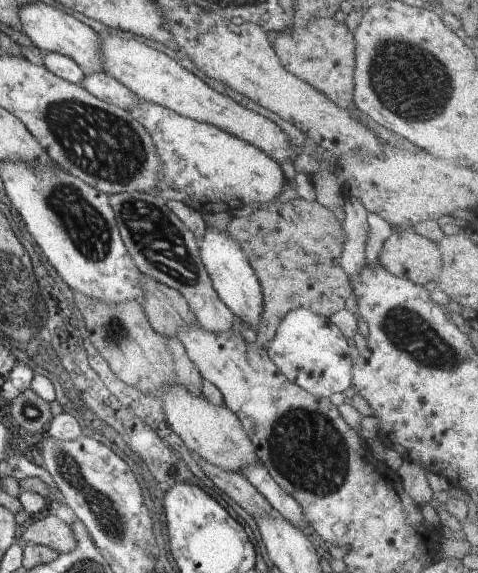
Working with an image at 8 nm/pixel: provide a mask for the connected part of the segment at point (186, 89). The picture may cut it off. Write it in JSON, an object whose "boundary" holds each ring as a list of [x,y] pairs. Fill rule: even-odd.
{"boundary":[[[106,33],[106,36],[102,35],[101,38],[100,53],[102,53],[102,63],[104,63],[103,72],[116,78],[142,101],[150,101],[194,121],[218,127],[238,137],[240,141],[246,141],[258,147],[279,164],[286,161],[293,163],[296,160],[297,153],[288,135],[274,121],[245,108],[229,96],[208,86],[202,79],[186,70],[164,52],[138,39],[128,39],[128,37],[109,33]]]}

